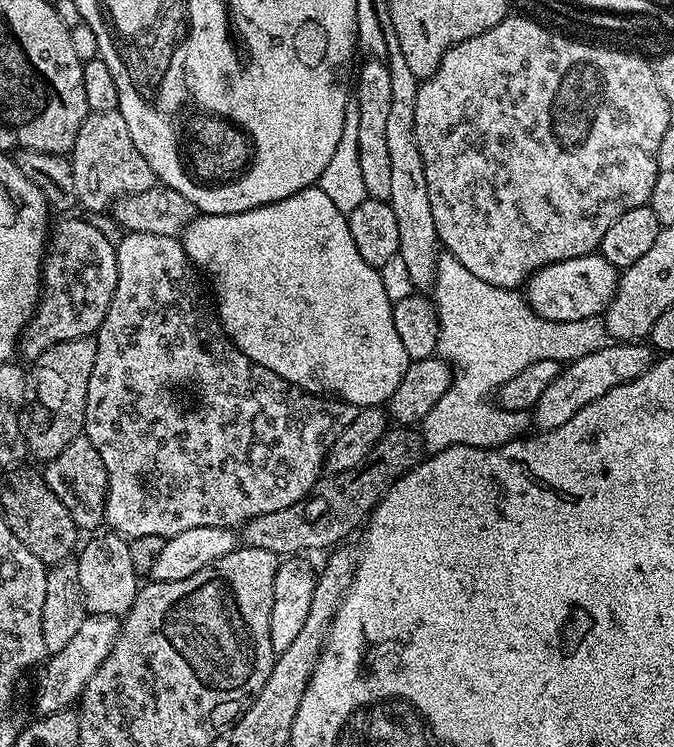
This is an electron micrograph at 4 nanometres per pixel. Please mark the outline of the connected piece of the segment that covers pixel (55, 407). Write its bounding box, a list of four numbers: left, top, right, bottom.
[26,336,96,462]

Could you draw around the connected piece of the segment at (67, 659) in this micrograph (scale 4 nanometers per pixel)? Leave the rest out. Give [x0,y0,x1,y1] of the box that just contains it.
[36,615,121,716]

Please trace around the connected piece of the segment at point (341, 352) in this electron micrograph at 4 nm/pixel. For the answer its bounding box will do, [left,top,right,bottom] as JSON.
[182,186,410,409]

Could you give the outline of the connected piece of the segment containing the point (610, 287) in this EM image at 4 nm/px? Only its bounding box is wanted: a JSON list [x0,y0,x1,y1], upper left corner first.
[526,254,620,322]

